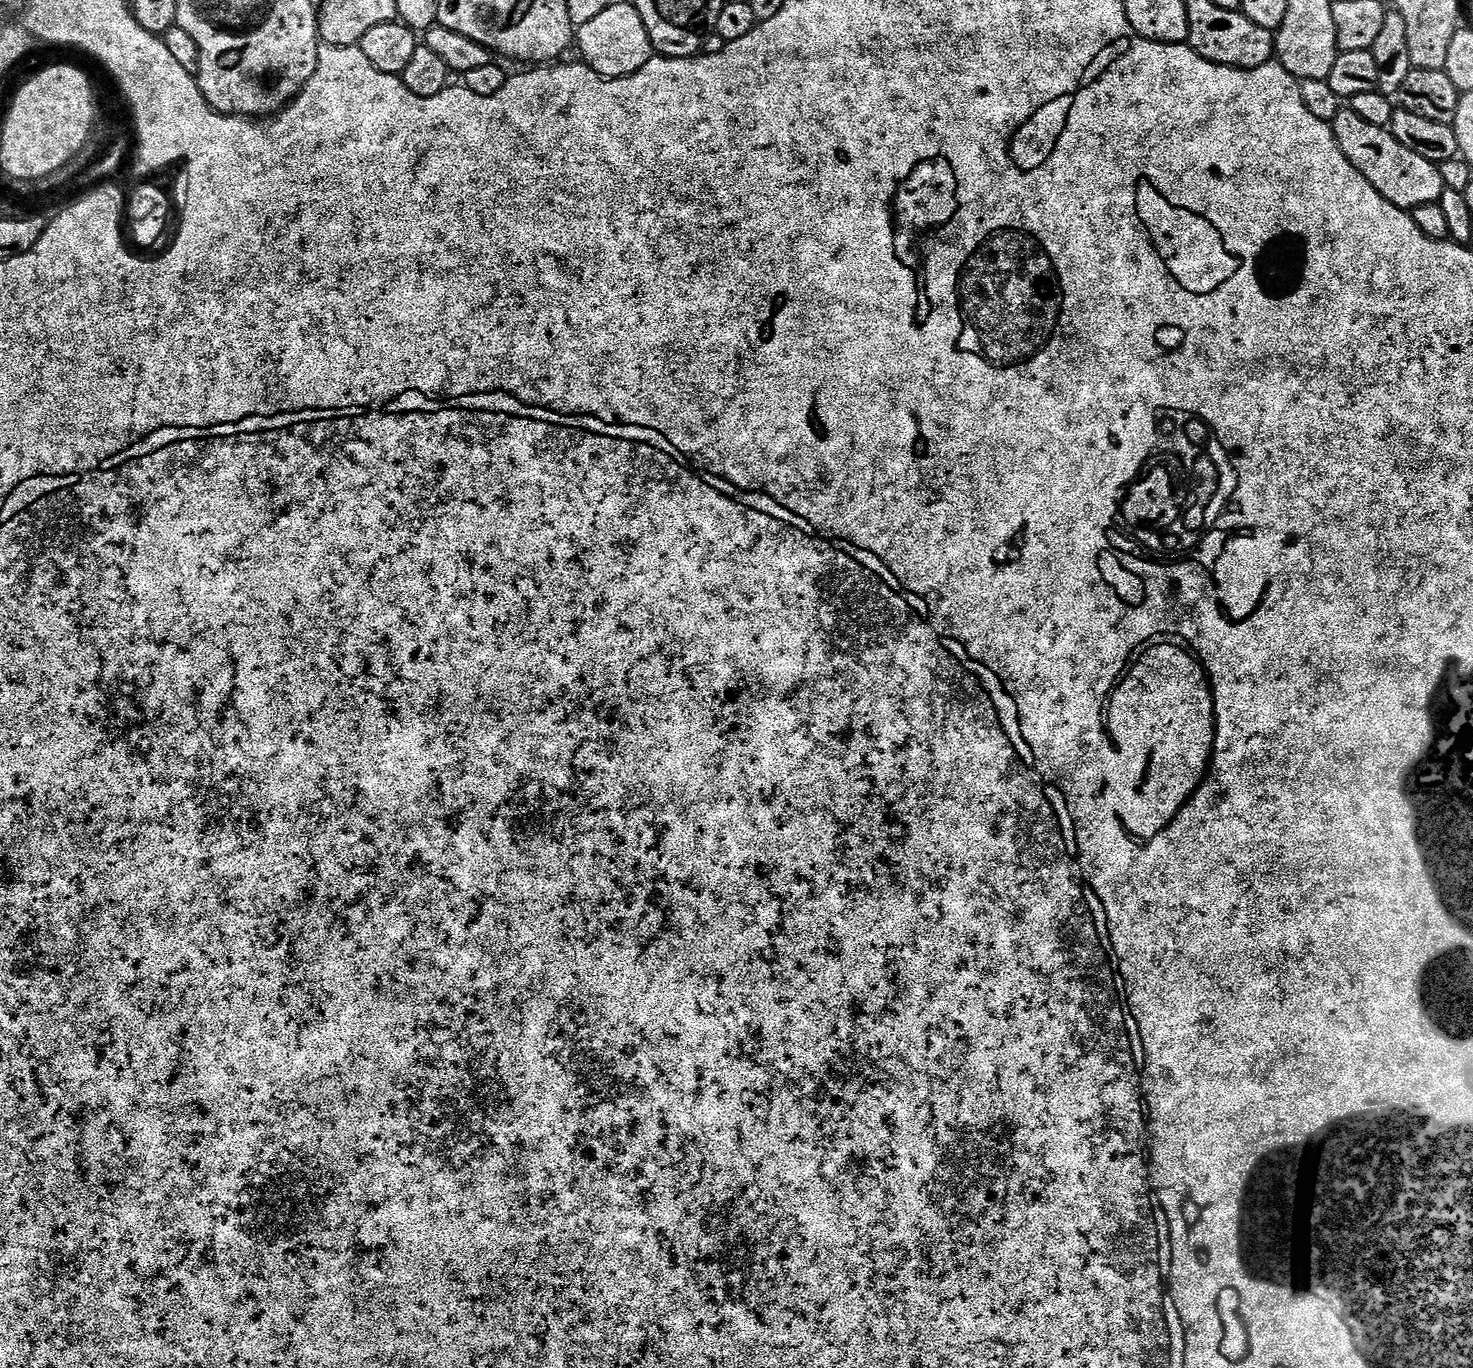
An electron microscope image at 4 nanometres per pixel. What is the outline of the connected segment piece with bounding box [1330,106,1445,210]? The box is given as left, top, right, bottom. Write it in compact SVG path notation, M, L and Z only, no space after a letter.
M1350 106L1341 107L1330 123L1338 146L1342 154L1346 154L1350 166L1354 166L1354 170L1358 170L1358 174L1362 174L1362 178L1366 178L1366 182L1370 182L1370 186L1386 198L1386 202L1405 210L1439 204L1445 190L1439 167L1422 158L1422 154L1414 154L1414 150L1402 146L1402 142L1398 142L1389 129L1362 122Z

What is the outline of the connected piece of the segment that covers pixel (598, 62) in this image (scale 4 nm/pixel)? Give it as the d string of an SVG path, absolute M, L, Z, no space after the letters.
M613 2L601 16L593 18L591 22L586 22L586 26L578 29L574 36L574 44L577 49L580 47L579 59L589 68L594 69L599 76L603 76L605 80L617 80L642 70L642 66L646 66L646 62L654 55L650 34L646 34L646 22L642 22L642 14L638 14L636 5L632 2L628 4Z

